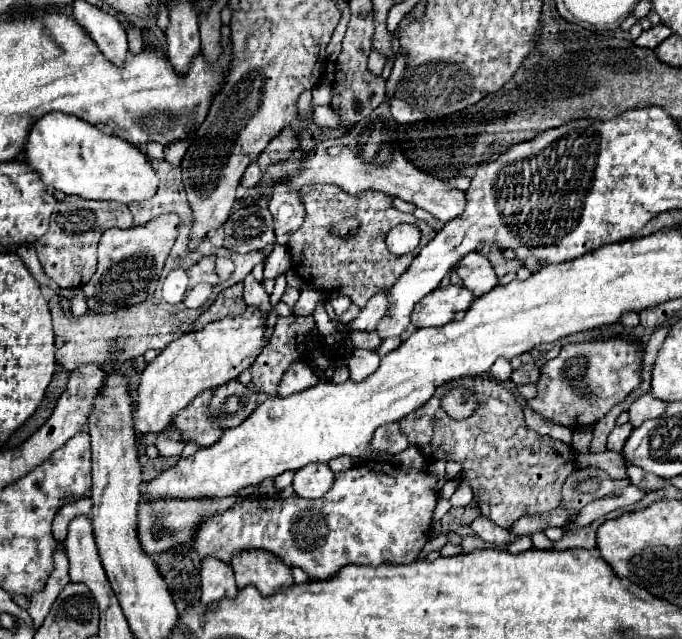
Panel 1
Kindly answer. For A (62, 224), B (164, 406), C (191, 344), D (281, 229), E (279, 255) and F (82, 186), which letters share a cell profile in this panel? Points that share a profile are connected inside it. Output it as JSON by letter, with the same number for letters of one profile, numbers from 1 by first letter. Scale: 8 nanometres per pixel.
{"A":1,"B":2,"C":2,"D":3,"E":4,"F":5}

